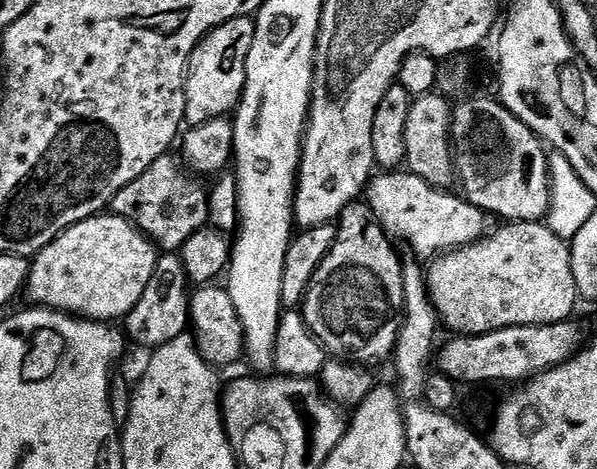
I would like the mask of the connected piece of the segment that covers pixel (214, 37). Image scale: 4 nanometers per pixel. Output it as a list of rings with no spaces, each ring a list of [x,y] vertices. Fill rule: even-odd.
[[[253,17],[231,19],[212,29],[195,47],[185,76],[185,121],[190,126],[232,114],[241,104],[241,94],[245,92],[247,55],[251,51],[256,26]]]

